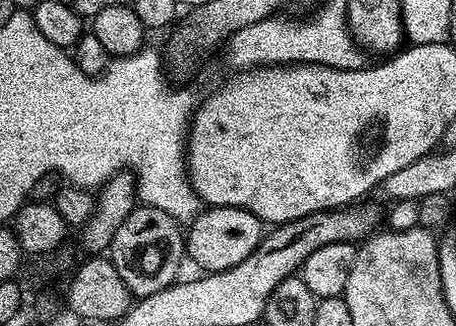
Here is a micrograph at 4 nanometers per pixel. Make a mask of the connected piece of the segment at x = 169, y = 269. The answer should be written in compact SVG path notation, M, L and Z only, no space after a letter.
M138 204L127 220L119 224L119 232L115 232L111 240L107 257L113 263L115 272L119 272L119 280L127 284L130 295L140 300L155 296L155 292L163 292L163 288L178 281L181 261L187 258L185 240L186 235L177 219L154 206Z

